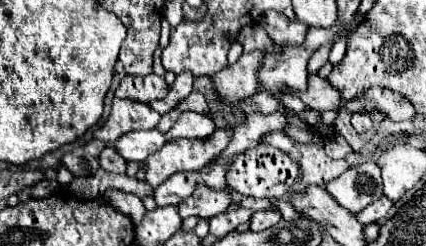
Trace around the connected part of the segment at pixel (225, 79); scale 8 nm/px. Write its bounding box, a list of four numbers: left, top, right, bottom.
[212,50,264,104]

